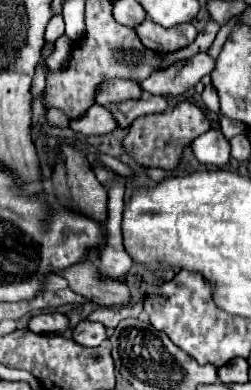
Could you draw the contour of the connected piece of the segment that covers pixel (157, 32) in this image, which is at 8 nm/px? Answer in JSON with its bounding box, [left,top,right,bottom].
[136,18,196,54]

